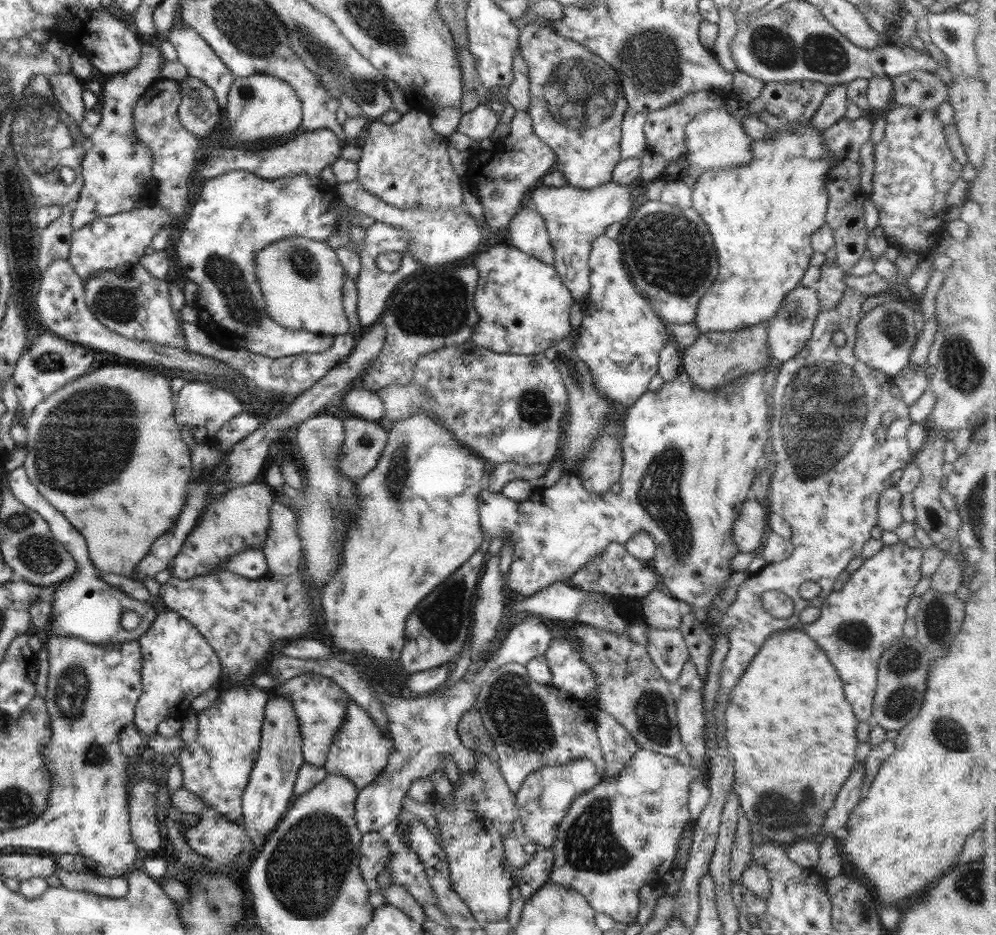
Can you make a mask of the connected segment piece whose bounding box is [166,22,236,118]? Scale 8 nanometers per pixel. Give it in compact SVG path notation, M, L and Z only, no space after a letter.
M176 22L166 35L176 49L177 60L186 67L187 76L199 78L214 91L223 118L227 94L236 76L195 30Z

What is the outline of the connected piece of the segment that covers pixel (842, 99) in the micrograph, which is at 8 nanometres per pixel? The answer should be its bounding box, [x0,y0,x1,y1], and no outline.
[812,85,847,131]

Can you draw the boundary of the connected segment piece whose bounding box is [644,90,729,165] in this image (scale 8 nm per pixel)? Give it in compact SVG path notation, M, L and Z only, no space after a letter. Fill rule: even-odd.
M722 90L715 95L713 91L691 92L680 99L680 101L670 104L664 109L648 113L644 124L644 133L646 134L647 153L660 154L662 160L668 165L677 161L679 158L687 156L687 147L685 144L685 129L688 122L696 116L696 114L708 110L724 109L724 103L728 99L728 93L722 93Z

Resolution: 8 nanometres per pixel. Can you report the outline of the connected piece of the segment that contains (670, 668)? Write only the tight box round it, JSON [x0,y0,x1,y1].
[647,628,690,684]

